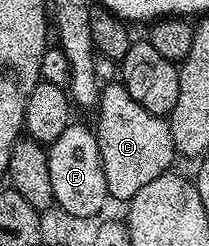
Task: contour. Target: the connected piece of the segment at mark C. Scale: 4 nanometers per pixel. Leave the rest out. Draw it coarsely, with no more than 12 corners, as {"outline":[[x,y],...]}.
{"outline":[[101,87],[106,192],[122,204],[176,159],[170,123]]}

